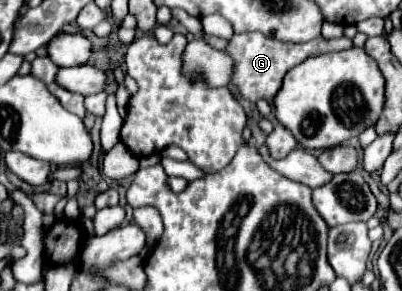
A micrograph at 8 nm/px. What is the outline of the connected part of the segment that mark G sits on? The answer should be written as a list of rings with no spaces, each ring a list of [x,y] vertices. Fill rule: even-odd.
[[[234,34],[228,40],[226,52],[234,60],[232,84],[236,86],[238,94],[252,104],[256,104],[258,100],[266,100],[274,108],[274,96],[280,90],[282,78],[290,68],[298,66],[308,56],[316,56],[316,54],[324,54],[324,52],[340,52],[340,50],[348,50],[348,48],[352,48],[352,40],[346,36],[334,38],[334,40],[318,38],[318,40],[310,40],[306,44],[284,44],[284,42],[266,38],[262,34]]]

